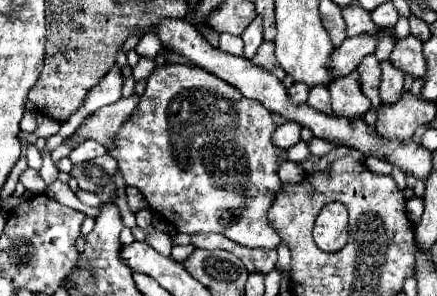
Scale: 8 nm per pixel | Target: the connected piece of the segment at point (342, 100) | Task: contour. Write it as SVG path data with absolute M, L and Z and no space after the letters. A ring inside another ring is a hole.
M352 71L348 77L342 77L330 83L334 115L356 117L356 115L364 115L372 107L370 101L360 93L360 83L356 75L358 73Z

